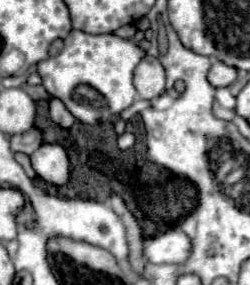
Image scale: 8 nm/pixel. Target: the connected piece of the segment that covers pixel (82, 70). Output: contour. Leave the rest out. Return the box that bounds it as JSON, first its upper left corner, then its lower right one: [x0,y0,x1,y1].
[37,31,145,125]

